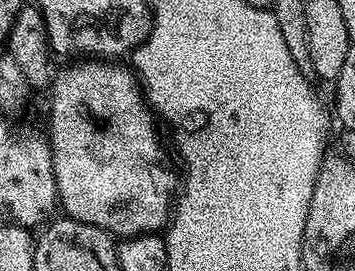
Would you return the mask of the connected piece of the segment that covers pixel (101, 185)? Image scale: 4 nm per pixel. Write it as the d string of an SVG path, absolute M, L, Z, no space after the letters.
M86 62L80 68L72 68L55 75L52 80L54 89L50 92L50 132L48 139L52 150L54 162L54 177L58 186L58 199L60 208L69 219L79 220L94 224L97 228L102 228L115 238L129 238L143 234L154 234L167 227L172 216L172 201L176 196L176 189L179 187L179 177L174 177L174 172L170 169L170 164L166 161L166 152L162 149L162 144L158 141L158 132L154 129L156 117L149 104L146 103L142 85L135 73L129 67L116 68L111 63Z

